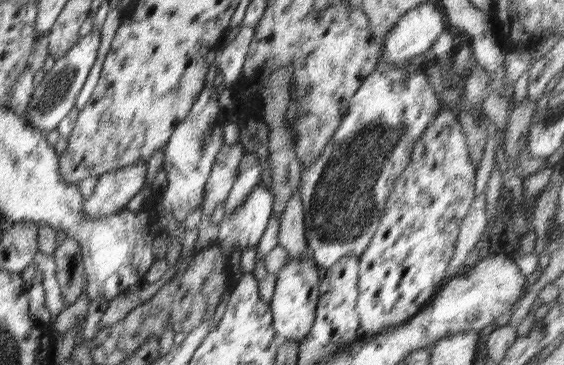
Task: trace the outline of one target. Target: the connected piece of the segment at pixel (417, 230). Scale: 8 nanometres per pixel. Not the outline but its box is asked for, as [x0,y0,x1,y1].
[356,108,477,337]

